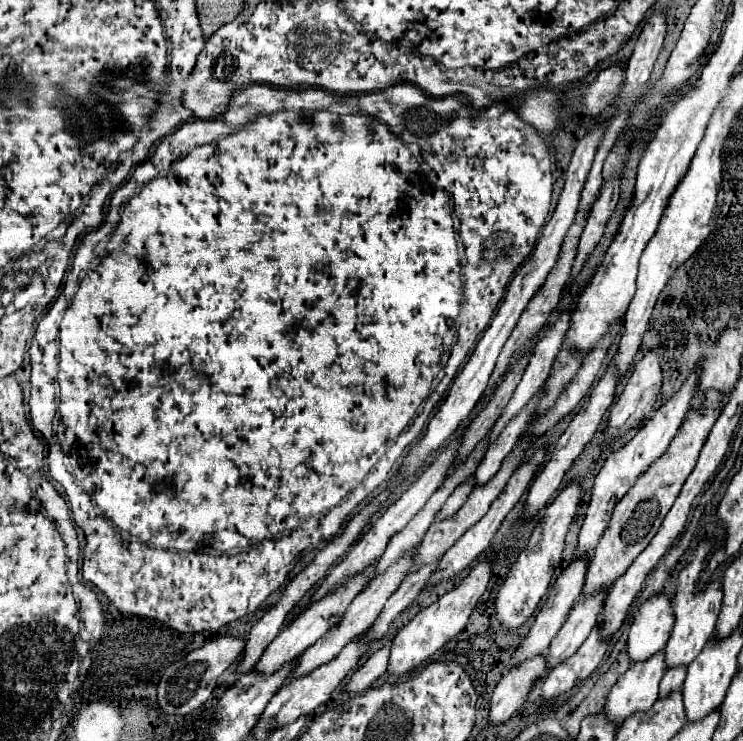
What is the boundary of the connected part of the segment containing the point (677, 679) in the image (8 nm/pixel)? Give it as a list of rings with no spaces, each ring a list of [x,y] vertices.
[[[671,667],[671,671],[665,671],[661,679],[661,687],[659,687],[659,697],[665,697],[671,691],[681,689],[685,681],[685,673],[687,673],[687,667]]]

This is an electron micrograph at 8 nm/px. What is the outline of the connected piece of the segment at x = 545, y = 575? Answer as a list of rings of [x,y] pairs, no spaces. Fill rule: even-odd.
[[[573,481],[559,493],[559,497],[551,505],[545,507],[545,515],[541,517],[541,521],[533,529],[533,533],[527,541],[527,547],[519,553],[515,563],[509,567],[507,577],[499,583],[499,589],[497,589],[497,595],[495,595],[495,617],[505,629],[523,627],[529,621],[529,617],[533,615],[533,611],[537,609],[543,595],[547,593],[549,581],[551,581],[555,569],[561,565],[563,541],[565,541],[569,523],[575,515],[579,495],[581,495],[579,483]]]

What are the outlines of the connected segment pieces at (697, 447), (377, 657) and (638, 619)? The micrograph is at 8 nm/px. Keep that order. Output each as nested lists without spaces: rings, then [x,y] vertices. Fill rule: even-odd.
[[[709,391],[703,405],[699,409],[691,409],[687,413],[683,427],[679,429],[679,435],[675,435],[675,439],[671,441],[671,447],[667,447],[667,451],[659,459],[655,459],[655,463],[651,463],[651,469],[647,469],[647,471],[643,471],[643,475],[639,475],[637,483],[631,487],[631,491],[627,491],[627,495],[615,507],[611,523],[609,523],[607,531],[603,533],[603,537],[595,549],[595,555],[589,561],[587,579],[585,579],[585,587],[583,587],[585,595],[591,595],[591,591],[595,593],[595,591],[599,591],[599,587],[611,585],[615,579],[619,579],[627,571],[627,567],[635,561],[635,557],[651,543],[651,539],[655,537],[657,529],[661,527],[665,515],[669,513],[677,495],[681,493],[685,479],[693,471],[699,451],[701,451],[711,427],[715,425],[725,401],[727,401],[727,397],[721,391]]]
[[[391,641],[385,643],[381,649],[377,649],[361,669],[357,669],[353,673],[353,677],[349,679],[345,691],[351,693],[351,695],[357,695],[357,693],[363,693],[367,691],[387,669],[387,663],[389,663],[389,651],[391,651]]]
[[[665,593],[651,595],[635,613],[629,629],[627,651],[631,661],[647,661],[667,645],[675,615],[671,611],[671,599]]]

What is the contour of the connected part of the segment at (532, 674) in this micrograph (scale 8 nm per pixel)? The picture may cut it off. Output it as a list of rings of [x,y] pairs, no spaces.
[[[537,655],[533,659],[527,659],[515,667],[511,667],[501,681],[497,683],[493,697],[491,697],[491,715],[489,721],[505,723],[529,697],[535,683],[543,679],[547,671],[547,657]]]

